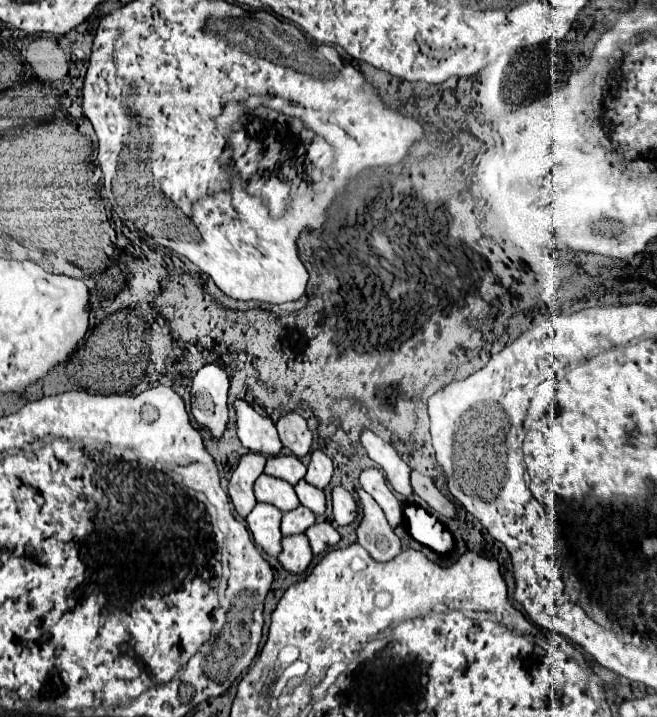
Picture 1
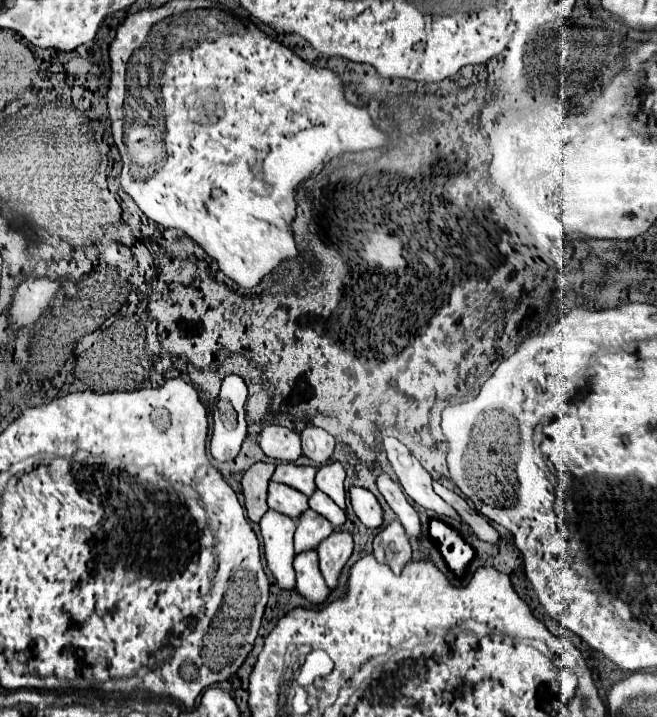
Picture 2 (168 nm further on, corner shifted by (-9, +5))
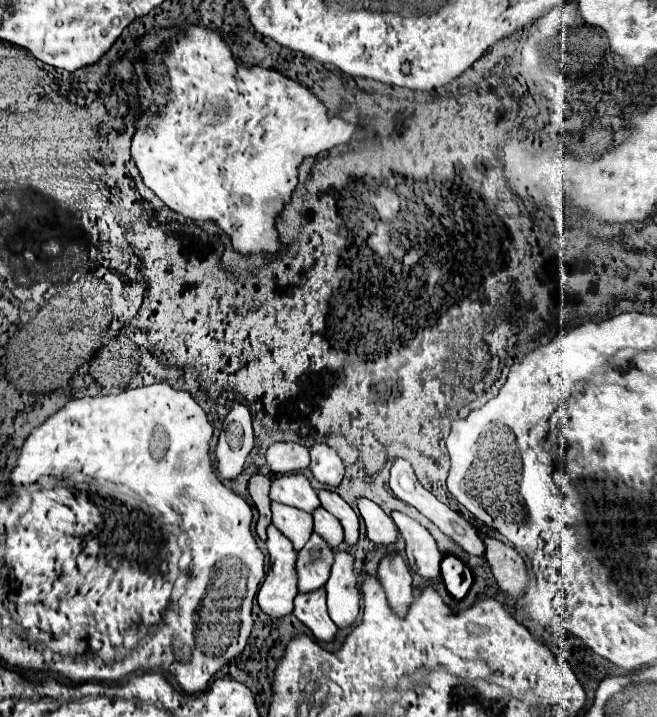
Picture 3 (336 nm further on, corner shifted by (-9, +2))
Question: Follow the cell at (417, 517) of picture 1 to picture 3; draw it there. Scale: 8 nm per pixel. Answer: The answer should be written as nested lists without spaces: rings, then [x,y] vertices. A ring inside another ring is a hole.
[[[446,554],[442,558],[442,578],[456,600],[462,600],[472,586],[472,570],[454,554]]]

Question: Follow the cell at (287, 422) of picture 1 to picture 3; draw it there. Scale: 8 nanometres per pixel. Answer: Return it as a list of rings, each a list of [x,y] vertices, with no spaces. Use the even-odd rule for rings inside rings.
[[[320,442],[310,448],[310,470],[316,480],[320,480],[326,488],[336,488],[344,476],[344,464],[334,448]]]

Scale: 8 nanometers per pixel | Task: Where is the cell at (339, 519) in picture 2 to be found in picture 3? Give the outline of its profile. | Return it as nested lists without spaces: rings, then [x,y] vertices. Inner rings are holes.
[[[318,506],[312,512],[312,516],[314,516],[314,532],[320,534],[328,542],[328,546],[332,546],[332,548],[340,546],[344,540],[344,530],[342,530],[340,522],[336,518],[332,518],[332,514],[328,514],[328,510],[324,510],[322,506]]]

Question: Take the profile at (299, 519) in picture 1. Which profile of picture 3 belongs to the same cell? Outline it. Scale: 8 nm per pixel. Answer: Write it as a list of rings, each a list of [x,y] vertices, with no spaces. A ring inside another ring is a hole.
[[[312,534],[308,544],[298,550],[296,556],[296,576],[298,576],[298,590],[312,592],[322,588],[330,576],[330,566],[334,560],[332,548],[320,538],[320,534]]]

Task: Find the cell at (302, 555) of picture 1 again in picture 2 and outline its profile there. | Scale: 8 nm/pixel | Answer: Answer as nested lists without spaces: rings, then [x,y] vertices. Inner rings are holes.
[[[308,551],[304,555],[296,555],[294,569],[296,569],[296,581],[298,581],[296,589],[298,589],[298,593],[310,605],[322,605],[328,599],[330,589],[324,583],[324,577],[320,573],[316,551]]]

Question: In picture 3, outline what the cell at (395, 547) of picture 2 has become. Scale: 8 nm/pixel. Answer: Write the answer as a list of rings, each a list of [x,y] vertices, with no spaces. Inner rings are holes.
[[[388,552],[378,564],[378,578],[386,590],[390,606],[404,614],[412,602],[412,576],[402,554]]]

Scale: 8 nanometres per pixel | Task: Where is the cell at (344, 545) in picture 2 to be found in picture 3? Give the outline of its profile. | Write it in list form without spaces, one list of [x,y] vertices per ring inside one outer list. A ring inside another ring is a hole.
[[[336,552],[330,578],[326,582],[328,614],[340,628],[348,628],[350,624],[354,624],[360,610],[360,590],[352,564],[354,556],[350,552]]]

